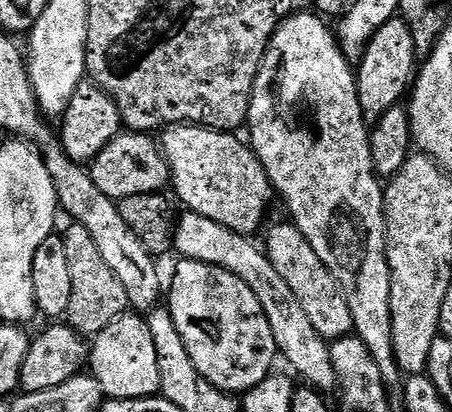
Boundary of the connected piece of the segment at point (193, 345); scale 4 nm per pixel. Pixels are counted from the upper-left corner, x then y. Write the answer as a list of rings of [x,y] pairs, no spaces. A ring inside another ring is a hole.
[[[185,260],[178,263],[170,282],[168,309],[196,368],[217,390],[235,396],[260,385],[271,376],[270,365],[280,351],[256,294],[224,267]]]

